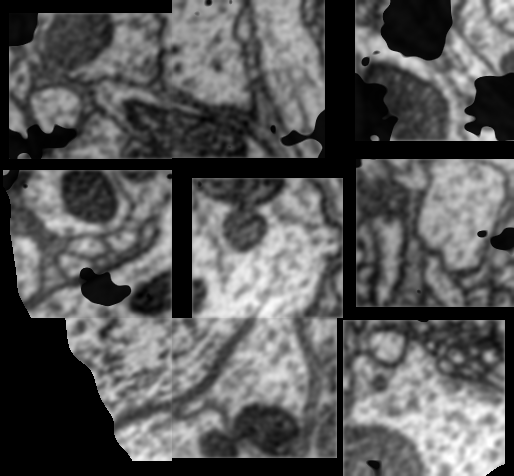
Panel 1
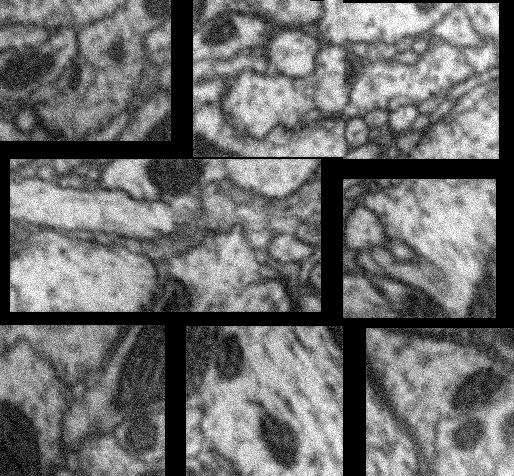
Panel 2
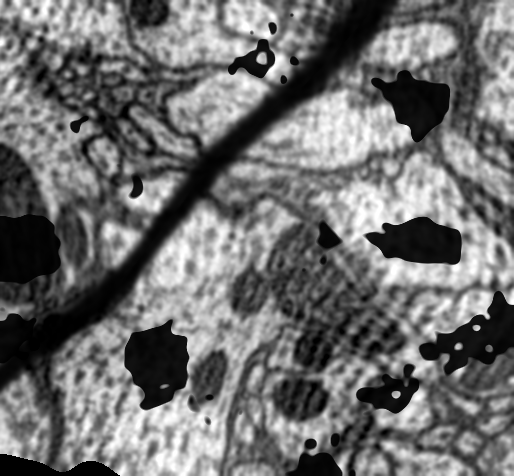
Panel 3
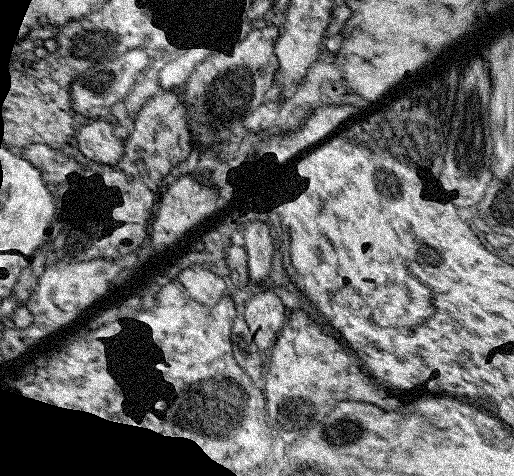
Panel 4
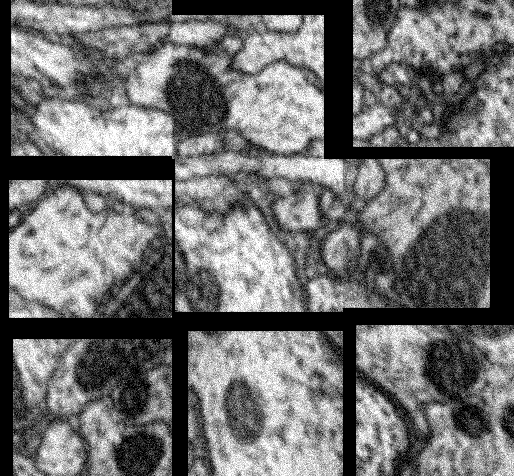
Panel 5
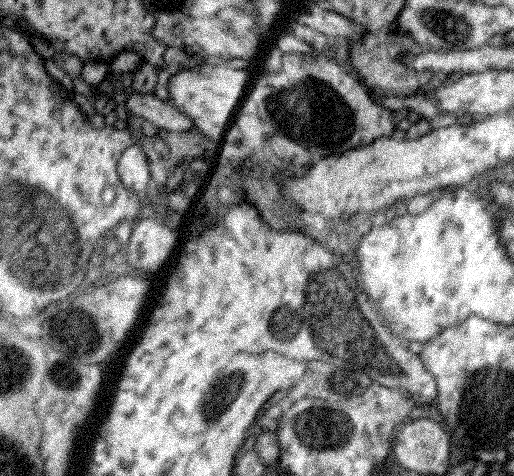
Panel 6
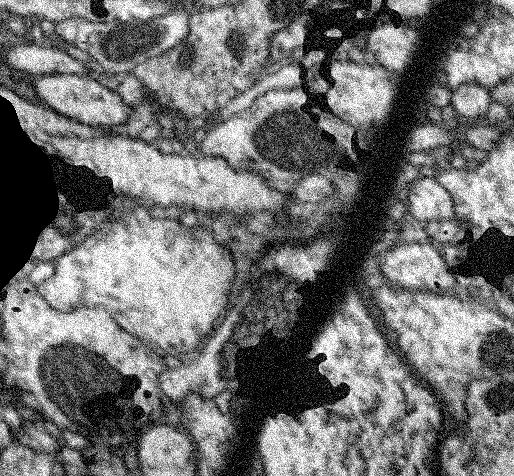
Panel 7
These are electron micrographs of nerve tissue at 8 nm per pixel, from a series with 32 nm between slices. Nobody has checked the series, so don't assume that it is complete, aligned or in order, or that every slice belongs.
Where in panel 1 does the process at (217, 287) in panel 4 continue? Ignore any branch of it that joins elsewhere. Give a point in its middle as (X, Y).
(388, 346)

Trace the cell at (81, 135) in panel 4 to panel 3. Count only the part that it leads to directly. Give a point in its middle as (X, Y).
(252, 18)

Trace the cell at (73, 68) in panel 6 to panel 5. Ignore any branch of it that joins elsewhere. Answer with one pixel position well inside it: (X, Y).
(453, 81)

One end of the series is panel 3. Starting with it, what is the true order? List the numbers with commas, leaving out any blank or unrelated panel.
3, 5, 1, 6, 2, 7, 4

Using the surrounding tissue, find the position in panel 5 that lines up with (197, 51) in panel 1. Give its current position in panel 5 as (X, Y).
(86, 251)

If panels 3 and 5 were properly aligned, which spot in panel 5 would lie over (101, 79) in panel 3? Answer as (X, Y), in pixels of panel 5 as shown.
(409, 93)

